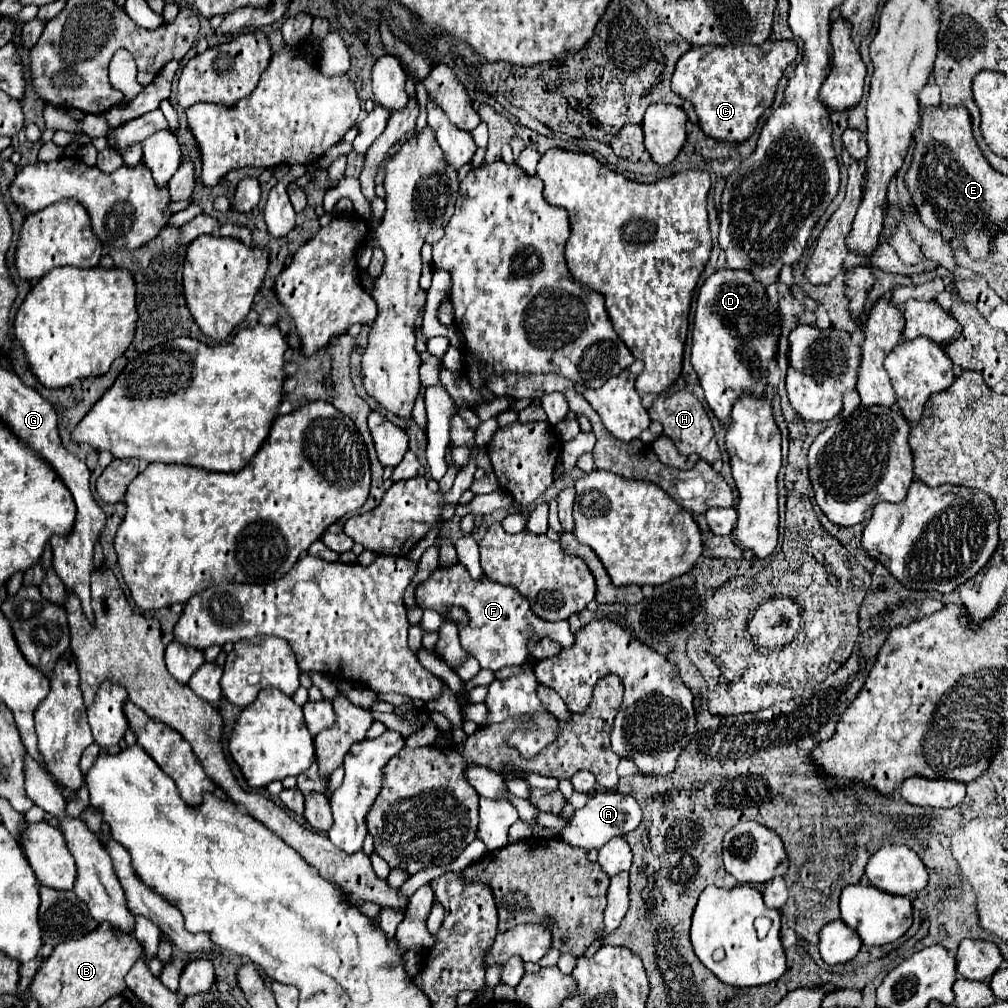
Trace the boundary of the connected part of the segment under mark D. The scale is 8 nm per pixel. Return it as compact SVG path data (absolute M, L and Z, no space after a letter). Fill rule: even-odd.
M718 269L698 293L692 333L692 367L700 377L704 397L720 419L728 425L734 401L744 393L766 393L766 369L774 357L780 337L778 313L770 307L766 289L746 271Z

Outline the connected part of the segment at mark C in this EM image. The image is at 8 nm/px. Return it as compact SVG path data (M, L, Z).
M766 41L762 45L742 45L742 47L720 47L720 45L692 47L676 63L672 75L672 91L694 105L698 123L704 133L720 141L724 139L728 143L742 143L754 133L760 115L772 105L778 81L784 75L784 69L794 61L794 57L796 57L794 41Z

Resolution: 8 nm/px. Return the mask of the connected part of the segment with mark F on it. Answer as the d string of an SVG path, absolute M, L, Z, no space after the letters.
M454 565L448 569L436 569L430 579L418 585L416 603L422 609L436 609L440 615L446 613L448 605L460 605L468 611L470 623L460 629L462 649L466 649L474 659L478 659L482 669L500 671L508 665L522 665L528 657L528 639L530 637L550 637L556 639L564 649L572 647L576 641L576 633L570 631L568 621L542 621L536 617L528 605L528 601L518 595L508 585L496 583L488 577L482 581L474 581L466 567Z

